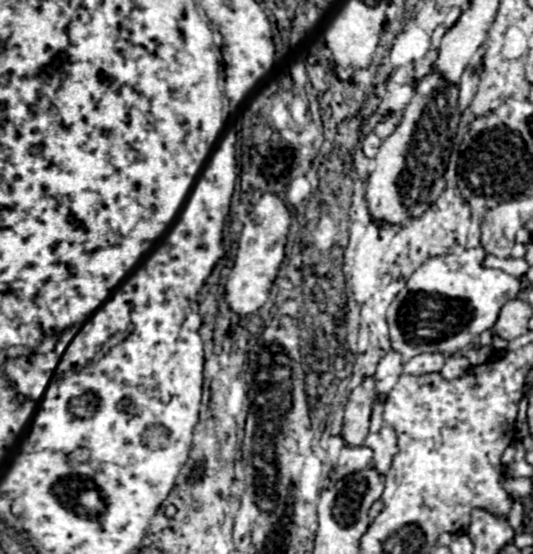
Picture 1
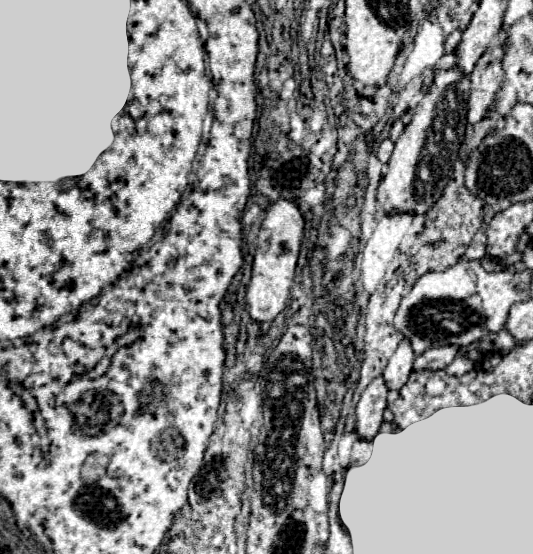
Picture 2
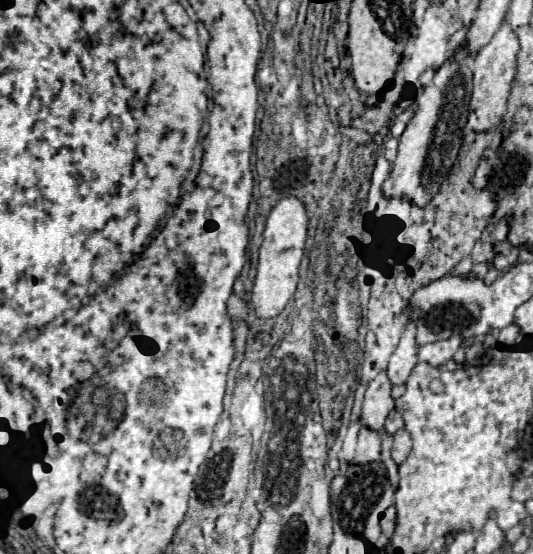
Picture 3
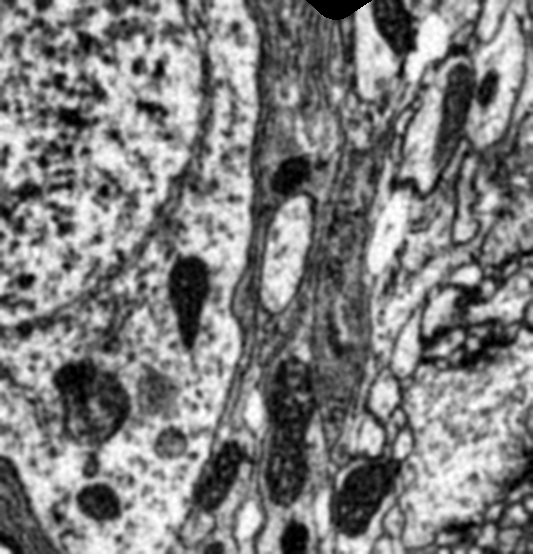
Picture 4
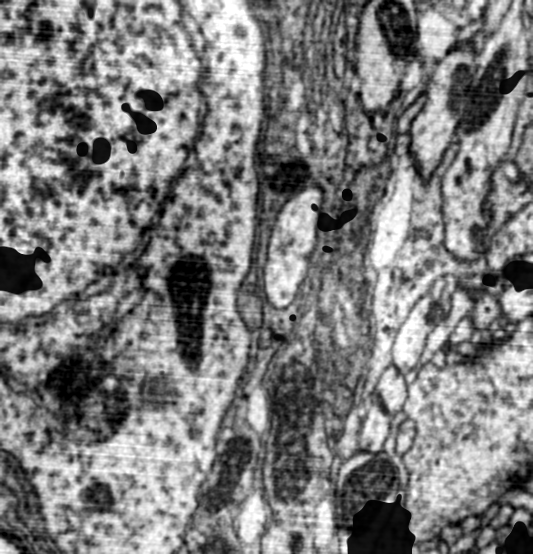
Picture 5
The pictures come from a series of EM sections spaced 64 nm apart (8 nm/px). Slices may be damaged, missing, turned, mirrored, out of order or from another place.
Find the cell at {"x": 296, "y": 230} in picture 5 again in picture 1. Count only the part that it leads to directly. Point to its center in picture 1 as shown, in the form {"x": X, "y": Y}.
{"x": 263, "y": 245}

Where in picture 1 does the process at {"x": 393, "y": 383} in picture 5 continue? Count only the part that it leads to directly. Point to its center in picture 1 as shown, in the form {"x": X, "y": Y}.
{"x": 358, "y": 407}

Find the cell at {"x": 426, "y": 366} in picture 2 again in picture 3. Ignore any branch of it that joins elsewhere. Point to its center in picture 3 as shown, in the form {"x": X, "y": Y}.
{"x": 437, "y": 355}

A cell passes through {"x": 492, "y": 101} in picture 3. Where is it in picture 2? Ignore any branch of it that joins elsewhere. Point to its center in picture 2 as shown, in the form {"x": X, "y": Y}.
{"x": 488, "y": 76}

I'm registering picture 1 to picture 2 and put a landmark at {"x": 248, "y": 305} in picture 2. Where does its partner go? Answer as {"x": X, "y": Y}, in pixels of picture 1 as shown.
{"x": 234, "y": 295}

